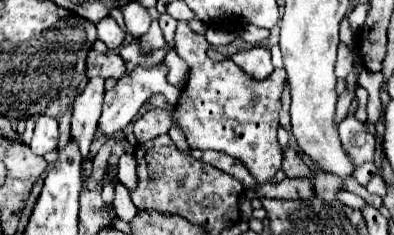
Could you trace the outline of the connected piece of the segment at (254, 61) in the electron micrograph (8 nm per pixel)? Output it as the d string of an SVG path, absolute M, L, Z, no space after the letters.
M252 47L246 51L238 51L230 59L256 81L266 79L274 71L272 61L270 61L270 49L266 47Z

